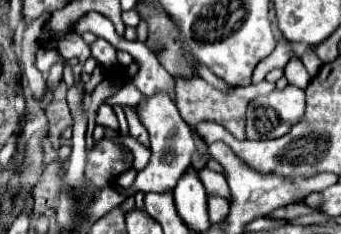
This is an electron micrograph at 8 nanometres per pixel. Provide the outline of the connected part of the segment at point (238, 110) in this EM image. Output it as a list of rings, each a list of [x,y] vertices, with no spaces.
[[[176,79],[176,103],[178,111],[184,117],[184,121],[190,123],[202,123],[202,121],[214,121],[224,125],[236,139],[246,139],[244,135],[244,123],[246,123],[246,107],[250,99],[270,93],[274,89],[274,83],[262,81],[258,85],[248,85],[248,87],[236,87],[234,93],[222,93],[214,87],[210,87],[204,79]]]

